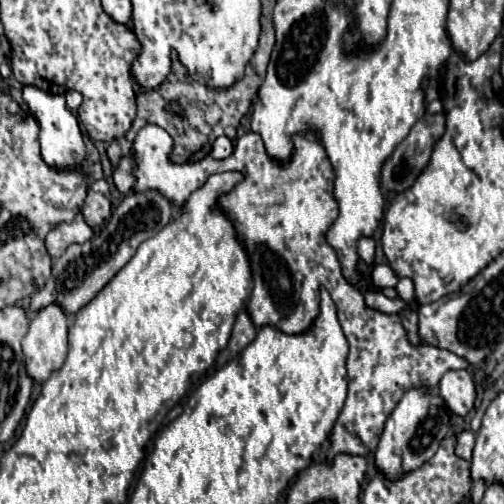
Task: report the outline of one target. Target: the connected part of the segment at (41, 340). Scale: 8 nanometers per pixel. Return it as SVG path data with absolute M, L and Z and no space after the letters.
M50 303L34 315L26 337L22 339L22 351L26 355L26 369L38 383L44 383L54 369L62 367L62 361L68 353L68 317L58 303Z

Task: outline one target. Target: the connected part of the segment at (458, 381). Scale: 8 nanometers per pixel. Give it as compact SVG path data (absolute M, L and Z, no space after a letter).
M448 371L440 381L440 395L456 415L466 415L476 401L476 385L468 371Z

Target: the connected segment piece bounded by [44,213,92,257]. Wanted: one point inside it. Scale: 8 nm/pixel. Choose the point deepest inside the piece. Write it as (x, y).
(64, 234)

